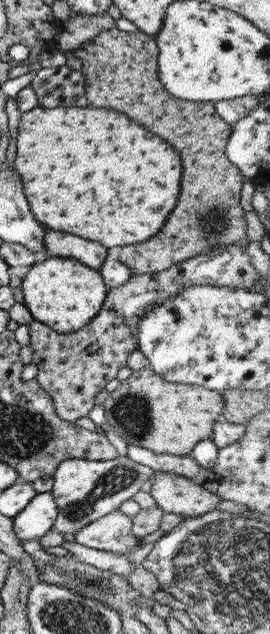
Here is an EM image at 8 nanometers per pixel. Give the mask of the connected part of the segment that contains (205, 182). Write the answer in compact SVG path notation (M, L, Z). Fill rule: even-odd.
M116 27L96 34L94 38L80 44L78 48L70 51L65 59L65 66L78 72L84 79L86 98L96 108L112 108L146 130L158 134L168 142L182 158L182 182L180 182L180 196L170 212L162 230L150 238L136 243L134 246L121 246L118 260L127 266L133 274L157 273L178 264L187 258L209 253L214 247L220 248L229 244L236 244L245 236L244 210L247 206L246 196L248 188L240 172L226 158L225 144L231 131L231 125L215 114L211 102L182 102L170 98L168 92L158 82L156 72L156 46L154 42L144 36L142 32L120 32Z

